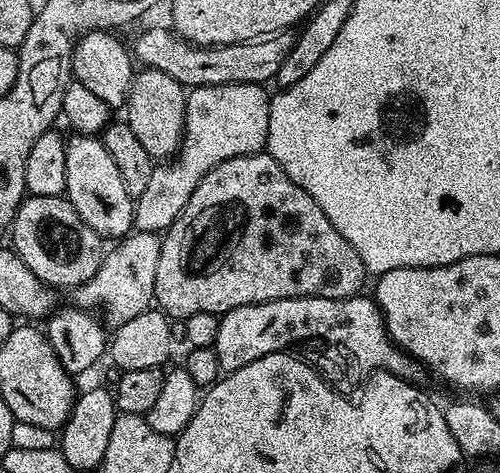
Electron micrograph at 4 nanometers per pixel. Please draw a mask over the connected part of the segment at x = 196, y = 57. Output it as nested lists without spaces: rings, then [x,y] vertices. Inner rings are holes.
[[[169,26],[166,27],[150,27],[147,31],[140,32],[138,40],[132,43],[133,58],[143,68],[168,73],[168,77],[180,81],[187,89],[233,83],[269,84],[269,79],[271,82],[277,76],[280,65],[284,65],[284,57],[292,53],[296,38],[295,32],[287,29],[243,43],[219,43],[212,47],[199,47],[180,38],[178,32]]]

